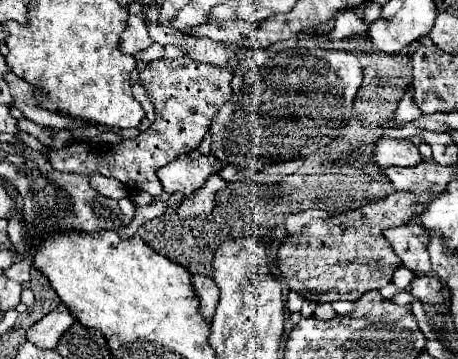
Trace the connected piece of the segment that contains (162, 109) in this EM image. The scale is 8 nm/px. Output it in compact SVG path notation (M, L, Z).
M178 57L178 59L158 59L150 61L146 69L140 73L138 83L144 85L146 93L150 95L154 109L156 109L156 121L142 131L134 139L126 139L122 143L82 143L74 141L62 149L50 151L50 165L58 171L66 173L100 173L104 177L120 179L120 183L128 185L130 189L148 191L152 197L158 197L162 193L160 179L156 177L156 171L170 161L178 159L180 155L188 155L190 151L198 149L204 135L210 129L210 123L216 115L216 111L222 107L226 99L232 97L232 77L234 71L230 67L216 67L210 63L192 61L190 57Z

